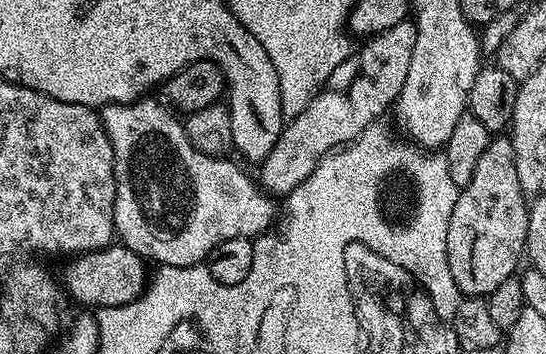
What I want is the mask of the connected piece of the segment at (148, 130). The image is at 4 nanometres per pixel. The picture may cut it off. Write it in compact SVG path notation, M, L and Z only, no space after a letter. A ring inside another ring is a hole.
M139 98L133 100L130 104L107 104L100 112L102 125L108 134L108 142L112 142L114 177L116 178L114 231L121 244L147 262L153 262L155 260L155 265L158 266L167 264L168 266L180 266L181 268L194 268L198 266L201 260L203 263L209 257L210 253L213 252L214 248L220 246L220 242L228 242L228 238L257 238L263 232L271 231L272 225L276 220L276 212L274 216L273 204L275 201L253 179L250 181L249 174L244 169L237 168L232 162L233 159L209 156L200 150L196 150L196 146L192 146L192 142L188 138L183 121L181 119L174 120L175 113L169 107L166 107L167 109L161 108L156 101L150 99Z

